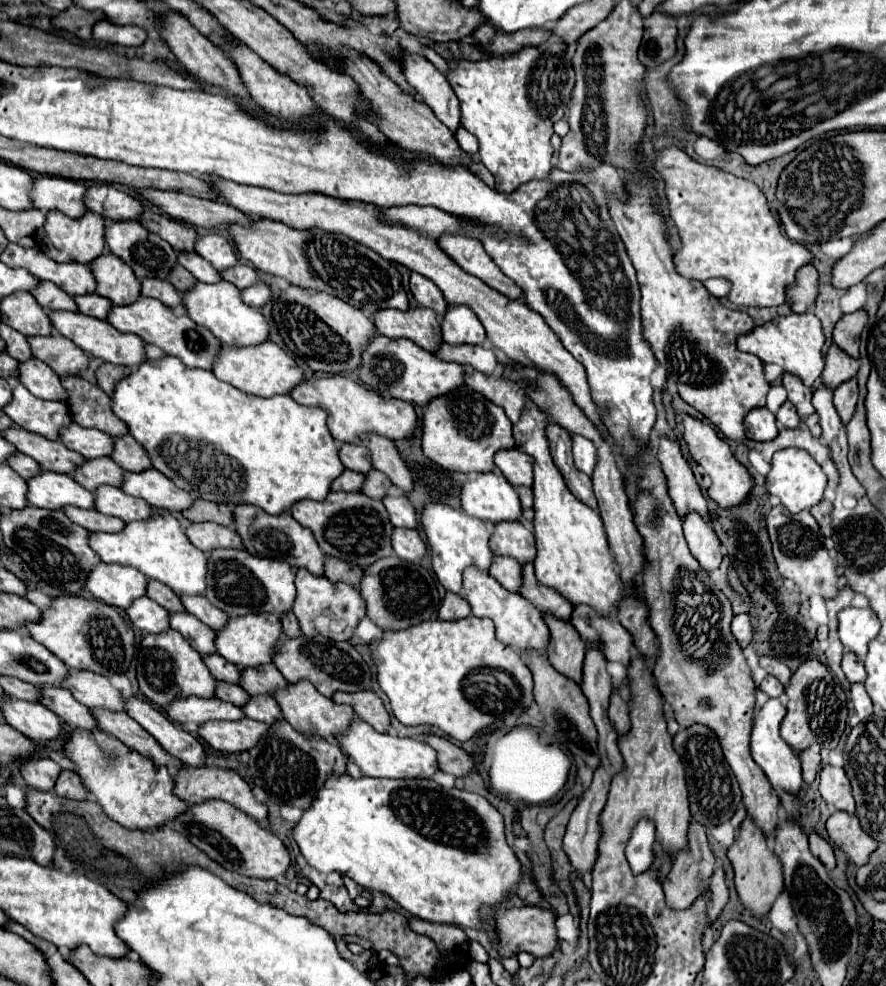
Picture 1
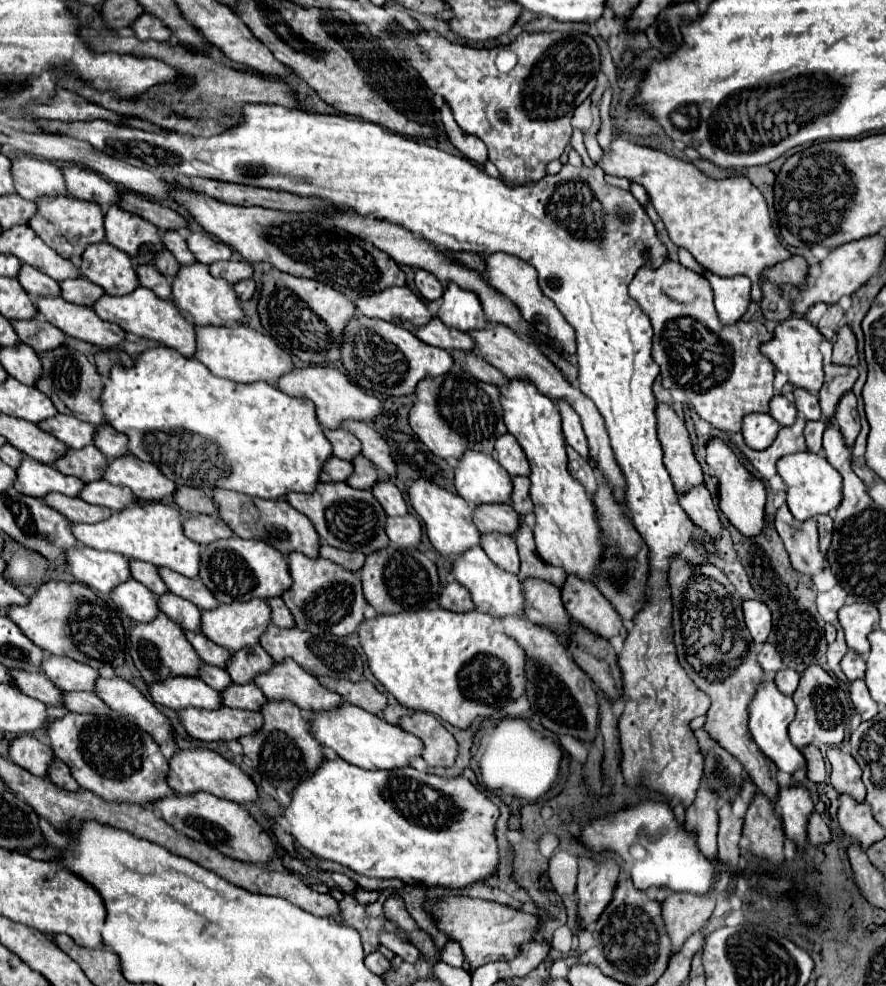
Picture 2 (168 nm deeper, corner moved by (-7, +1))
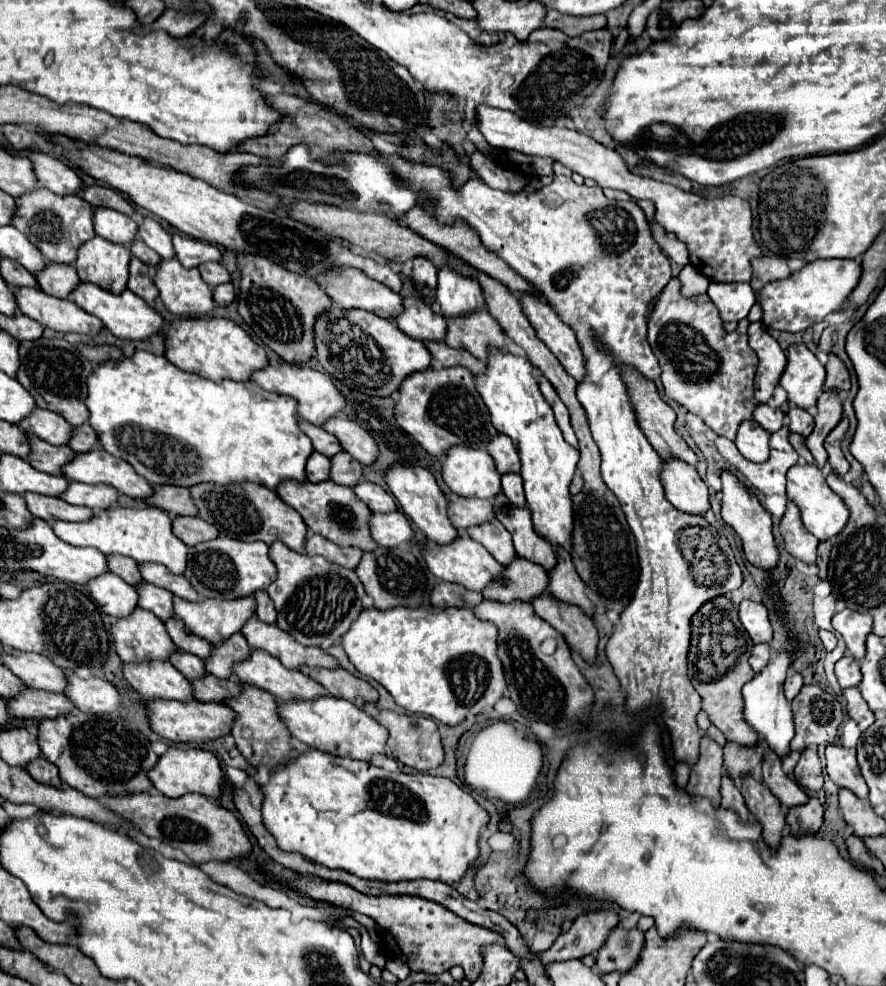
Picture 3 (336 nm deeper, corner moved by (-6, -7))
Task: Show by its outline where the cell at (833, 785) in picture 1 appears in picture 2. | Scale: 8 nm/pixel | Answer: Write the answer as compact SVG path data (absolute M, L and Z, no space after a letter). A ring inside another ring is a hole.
M829 749L827 759L831 763L831 785L835 791L851 795L855 801L865 801L865 785L861 781L861 769L857 761L839 749Z

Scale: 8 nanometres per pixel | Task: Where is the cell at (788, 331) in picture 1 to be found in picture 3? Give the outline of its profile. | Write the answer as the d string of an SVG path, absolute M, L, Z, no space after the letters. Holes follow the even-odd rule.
M804 343L790 345L786 357L788 365L780 377L780 385L786 389L788 401L802 409L816 407L826 377L824 367Z

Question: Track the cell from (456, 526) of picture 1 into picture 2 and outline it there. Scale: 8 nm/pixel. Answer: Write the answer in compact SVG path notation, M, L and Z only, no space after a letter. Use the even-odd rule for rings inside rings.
M419 479L409 487L409 501L411 501L413 509L417 511L417 515L423 519L425 531L427 531L433 547L443 557L449 557L449 555L457 557L457 555L465 553L467 549L481 545L481 533L479 533L479 529L475 529L475 523L473 523L475 507L471 507L459 495L449 493L431 481Z

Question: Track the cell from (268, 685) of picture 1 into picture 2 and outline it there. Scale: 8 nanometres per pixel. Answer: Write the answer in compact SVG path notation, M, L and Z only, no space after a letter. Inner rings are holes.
M255 645L251 649L241 649L231 655L231 661L227 663L227 673L231 675L233 683L243 685L251 683L257 675L269 671L275 665L273 657L265 653L261 645Z

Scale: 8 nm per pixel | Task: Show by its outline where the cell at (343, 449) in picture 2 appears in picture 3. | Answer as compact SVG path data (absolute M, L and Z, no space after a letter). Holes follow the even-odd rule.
M298 419L298 425L300 425L300 429L310 437L312 447L314 447L318 453L322 453L322 455L326 455L326 457L332 457L332 455L336 455L338 451L342 451L342 447L340 447L340 443L336 441L336 437L330 435L328 431L324 431L322 427L314 427L314 425L310 425L308 421L302 421L302 419Z

